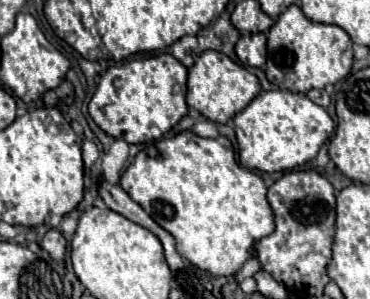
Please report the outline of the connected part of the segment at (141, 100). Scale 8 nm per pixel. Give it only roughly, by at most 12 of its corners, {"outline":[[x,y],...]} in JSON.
{"outline":[[170,53],[114,65],[88,105],[108,135],[160,139],[188,113]]}

